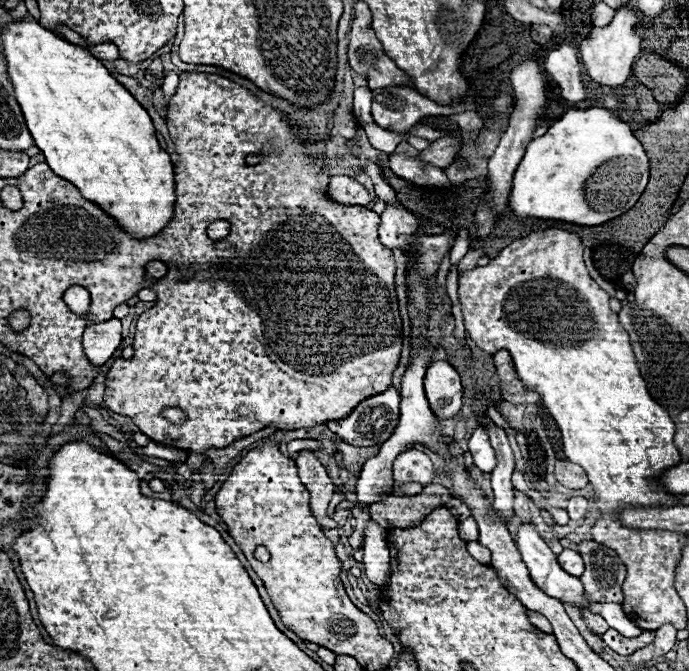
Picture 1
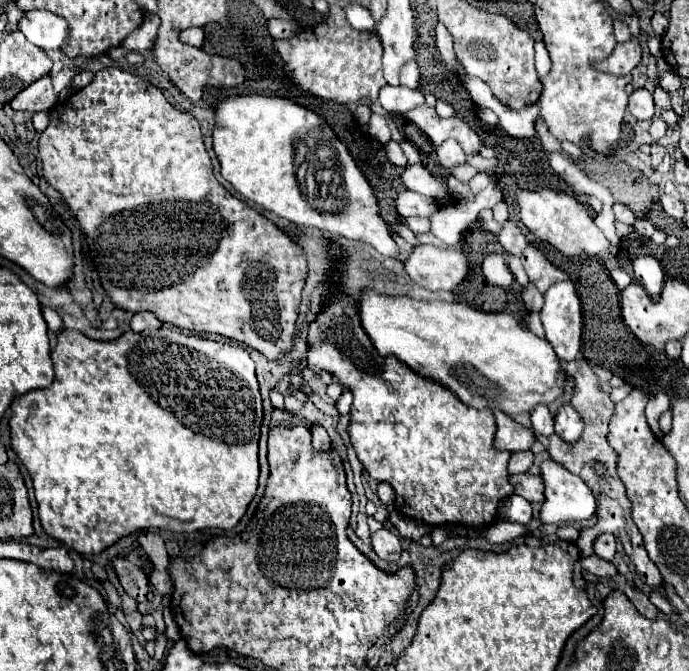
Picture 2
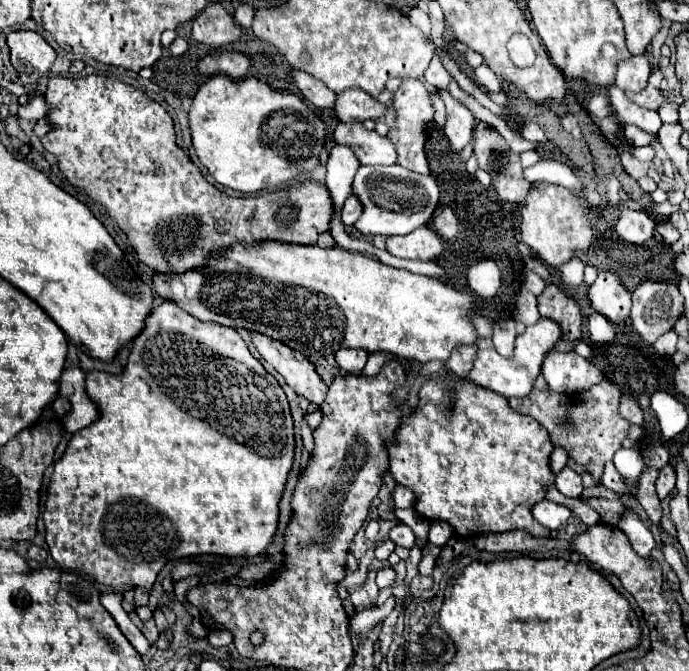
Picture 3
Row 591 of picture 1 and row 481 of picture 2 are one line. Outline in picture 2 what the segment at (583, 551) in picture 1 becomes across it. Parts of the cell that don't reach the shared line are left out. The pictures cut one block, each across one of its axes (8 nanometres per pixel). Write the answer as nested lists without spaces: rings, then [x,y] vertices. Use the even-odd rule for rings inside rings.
[[[578,356],[572,362],[560,360],[560,366],[568,376],[574,378],[574,398],[572,398],[572,402],[574,402],[574,408],[578,410],[580,418],[584,420],[584,434],[582,434],[582,440],[578,440],[578,444],[568,444],[560,440],[556,434],[550,436],[550,438],[538,438],[538,440],[544,445],[551,458],[558,460],[558,463],[562,464],[564,468],[568,468],[572,474],[578,474],[588,484],[594,498],[598,500],[598,510],[596,510],[598,524],[594,528],[588,528],[588,532],[594,532],[594,536],[604,534],[604,532],[618,536],[618,540],[624,546],[626,556],[632,560],[632,564],[636,568],[636,574],[642,578],[642,582],[646,586],[658,590],[658,588],[664,586],[664,580],[662,580],[656,564],[648,558],[648,554],[644,550],[642,534],[630,518],[632,506],[630,506],[630,500],[626,496],[626,488],[624,488],[624,484],[618,476],[618,470],[616,470],[618,454],[614,452],[614,448],[606,440],[608,422],[610,422],[612,412],[614,412],[614,404],[612,404],[608,392],[604,392],[600,388],[598,378],[592,374],[592,370],[588,368],[588,362],[582,356]]]

